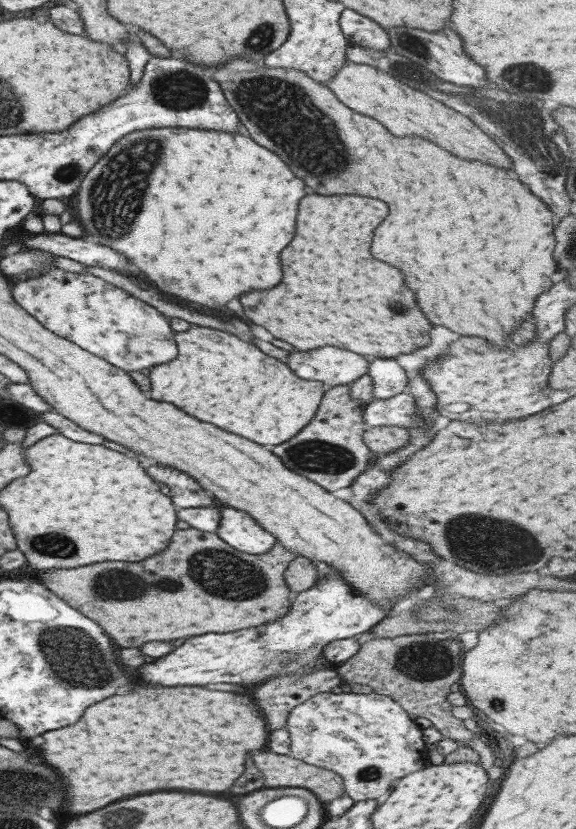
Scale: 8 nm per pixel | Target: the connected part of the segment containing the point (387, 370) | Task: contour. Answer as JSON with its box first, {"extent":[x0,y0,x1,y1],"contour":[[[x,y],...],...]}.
{"extent":[367,359,408,399],"contour":[[[373,359],[368,364],[367,374],[372,382],[372,391],[375,399],[386,399],[395,396],[408,384],[405,371],[395,359]]]}

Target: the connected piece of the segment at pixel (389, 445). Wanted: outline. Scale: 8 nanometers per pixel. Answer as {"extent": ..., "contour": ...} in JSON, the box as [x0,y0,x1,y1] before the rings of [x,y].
{"extent":[362,426,410,455],"contour":[[[375,426],[365,428],[362,441],[371,452],[383,455],[407,446],[410,443],[409,437],[408,430],[404,428]]]}

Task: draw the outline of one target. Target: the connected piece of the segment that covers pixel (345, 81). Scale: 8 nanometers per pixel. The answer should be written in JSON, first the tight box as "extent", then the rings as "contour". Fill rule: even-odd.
{"extent":[325,63,511,168],"contour":[[[346,63],[325,82],[326,87],[353,112],[379,120],[393,136],[423,136],[439,144],[445,152],[463,160],[479,160],[497,168],[509,168],[511,162],[499,145],[491,140],[469,117],[433,100],[395,77],[369,64]]]}

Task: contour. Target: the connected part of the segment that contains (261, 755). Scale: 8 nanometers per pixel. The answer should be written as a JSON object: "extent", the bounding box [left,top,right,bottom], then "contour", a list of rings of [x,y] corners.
{"extent":[253,752,345,804],"contour":[[[257,752],[253,756],[253,764],[263,774],[265,786],[271,788],[303,786],[311,790],[317,800],[323,804],[345,793],[339,775],[289,756],[279,756],[273,752]]]}

